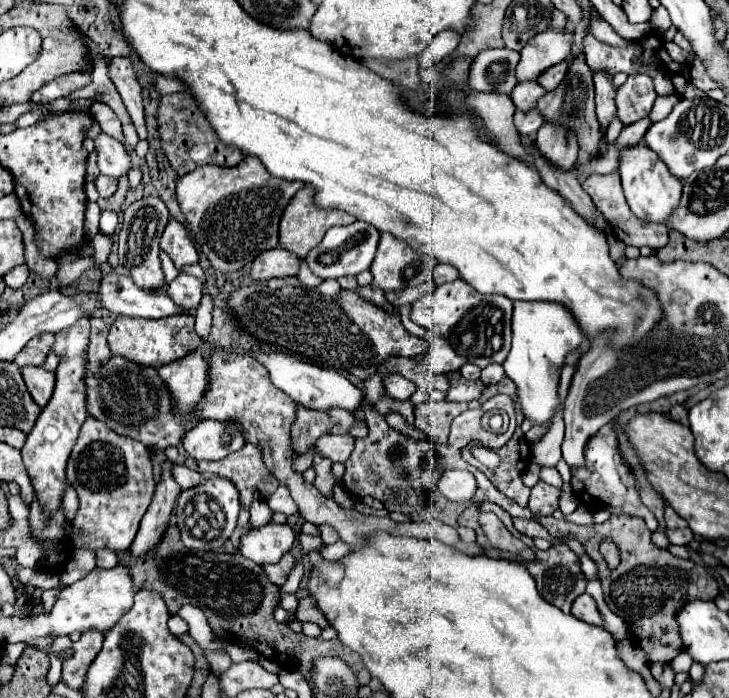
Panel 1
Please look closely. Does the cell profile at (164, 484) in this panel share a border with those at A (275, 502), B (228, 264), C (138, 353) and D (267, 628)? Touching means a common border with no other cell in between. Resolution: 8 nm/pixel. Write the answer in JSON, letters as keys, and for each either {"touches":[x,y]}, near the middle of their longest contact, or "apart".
{"A":"apart","B":"apart","C":"apart","D":{"touches":[152,545]}}

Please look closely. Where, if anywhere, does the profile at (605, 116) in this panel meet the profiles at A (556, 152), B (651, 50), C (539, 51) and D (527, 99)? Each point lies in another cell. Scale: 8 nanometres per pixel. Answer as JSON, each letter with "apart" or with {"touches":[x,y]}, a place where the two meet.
{"A":"apart","B":{"touches":[603,71]},"C":"apart","D":"apart"}

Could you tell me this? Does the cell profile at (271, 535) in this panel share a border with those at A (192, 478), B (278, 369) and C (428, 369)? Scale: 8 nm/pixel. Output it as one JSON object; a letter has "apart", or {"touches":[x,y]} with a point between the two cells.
{"A":"apart","B":"apart","C":"apart"}

